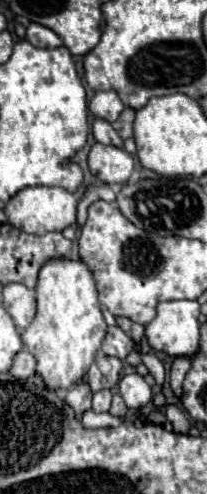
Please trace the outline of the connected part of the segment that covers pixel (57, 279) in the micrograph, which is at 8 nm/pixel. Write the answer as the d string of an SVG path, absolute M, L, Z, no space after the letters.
M49 259L37 281L37 315L21 333L25 347L37 359L37 373L51 389L69 389L87 373L95 351L107 333L107 323L99 307L97 279L81 259Z

